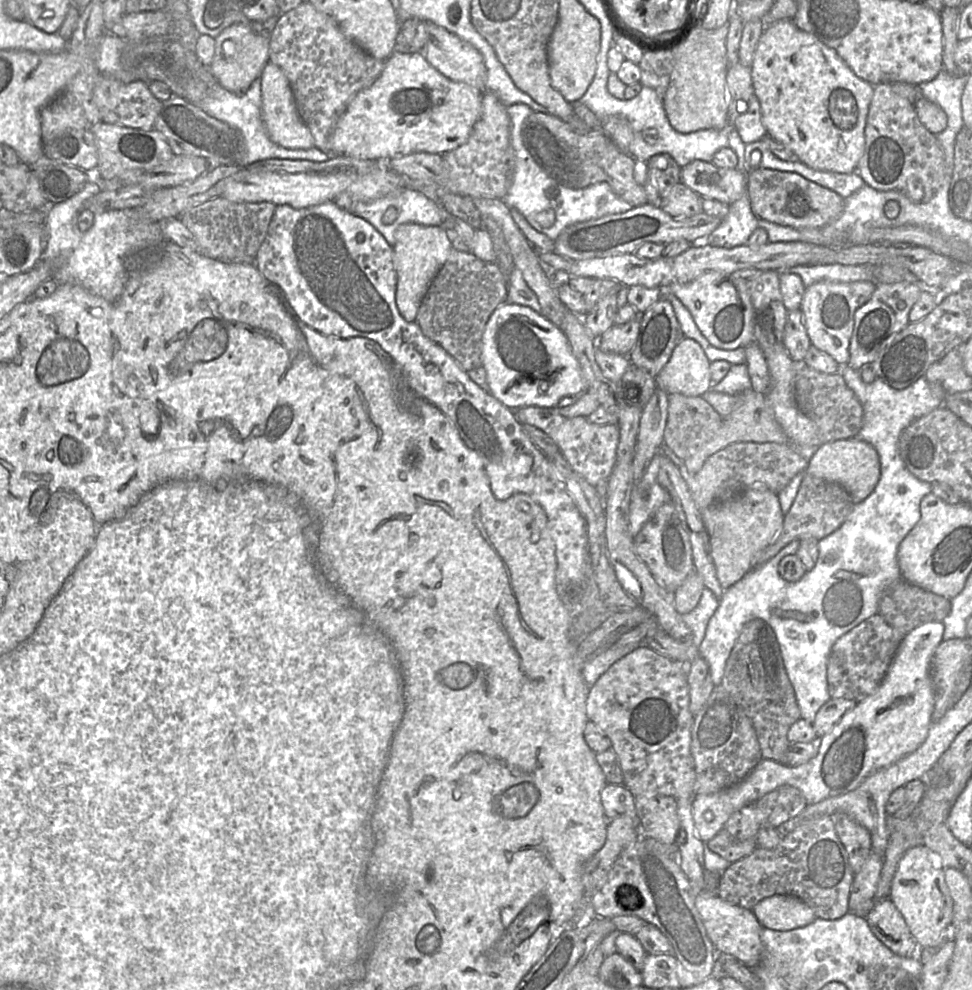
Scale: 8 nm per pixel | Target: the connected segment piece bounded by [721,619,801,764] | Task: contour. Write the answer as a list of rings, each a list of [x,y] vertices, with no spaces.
[[[761,619],[747,622],[727,659],[722,687],[755,728],[763,759],[787,764],[788,731],[801,712],[772,628]]]

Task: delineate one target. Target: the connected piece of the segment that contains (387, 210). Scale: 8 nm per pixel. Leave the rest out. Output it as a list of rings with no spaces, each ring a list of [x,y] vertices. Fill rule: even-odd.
[[[401,187],[385,197],[371,202],[353,201],[351,212],[373,225],[391,246],[395,244],[395,233],[401,224],[416,223],[425,226],[443,226],[445,220],[452,216],[438,202],[410,187]]]

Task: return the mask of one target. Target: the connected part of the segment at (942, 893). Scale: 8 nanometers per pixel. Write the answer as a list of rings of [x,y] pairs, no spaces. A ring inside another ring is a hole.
[[[925,845],[910,848],[900,859],[891,883],[889,898],[902,914],[919,948],[942,945],[950,934],[953,901],[939,857]]]

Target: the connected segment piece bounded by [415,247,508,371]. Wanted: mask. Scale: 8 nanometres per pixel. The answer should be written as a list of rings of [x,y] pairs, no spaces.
[[[452,247],[448,259],[429,285],[419,306],[415,322],[432,341],[445,349],[466,371],[482,367],[482,336],[494,310],[507,301],[508,283],[496,262],[486,262],[471,252]]]

